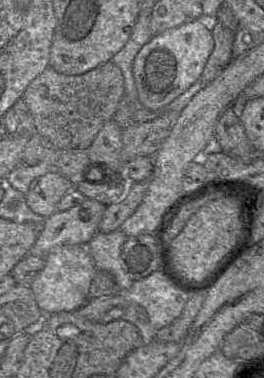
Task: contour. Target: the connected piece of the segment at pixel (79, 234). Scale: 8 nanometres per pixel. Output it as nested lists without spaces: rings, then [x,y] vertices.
[[[87,198],[83,203],[66,211],[56,211],[44,220],[41,231],[29,254],[46,256],[52,249],[64,245],[87,244],[98,233],[107,205]]]

